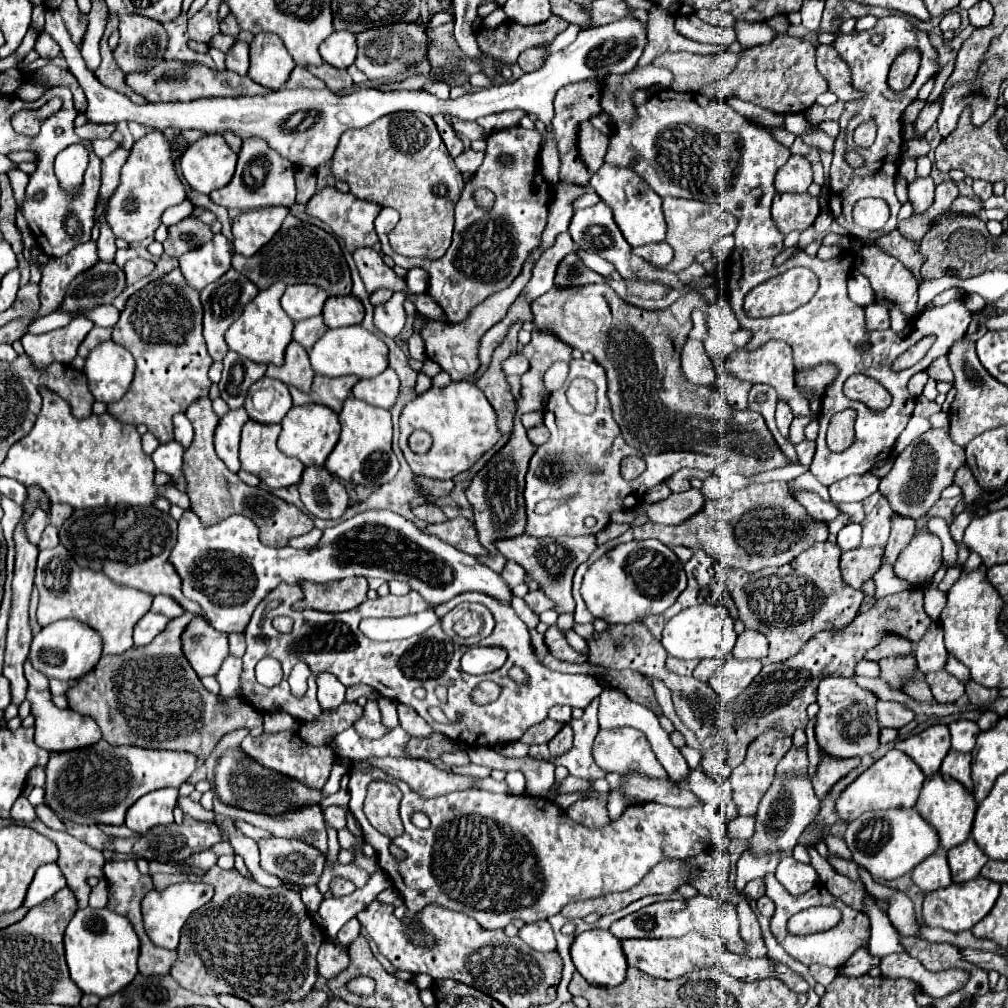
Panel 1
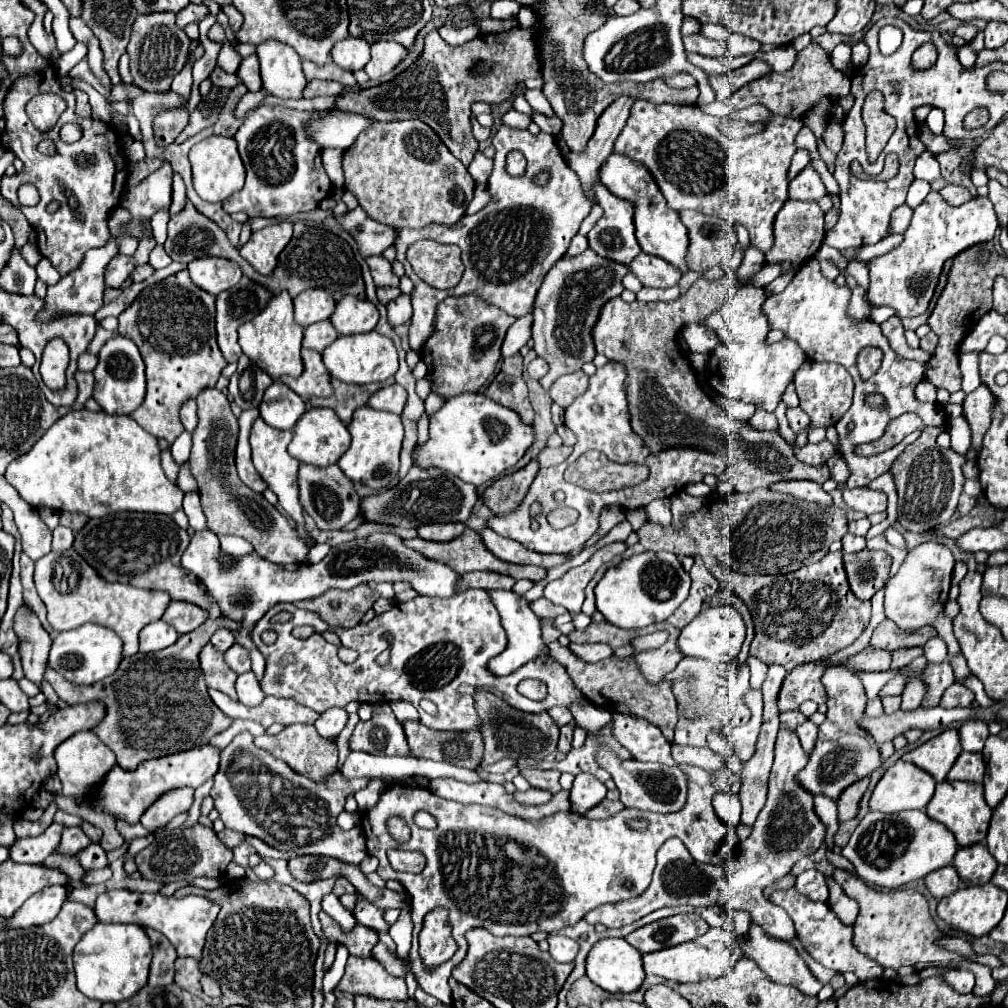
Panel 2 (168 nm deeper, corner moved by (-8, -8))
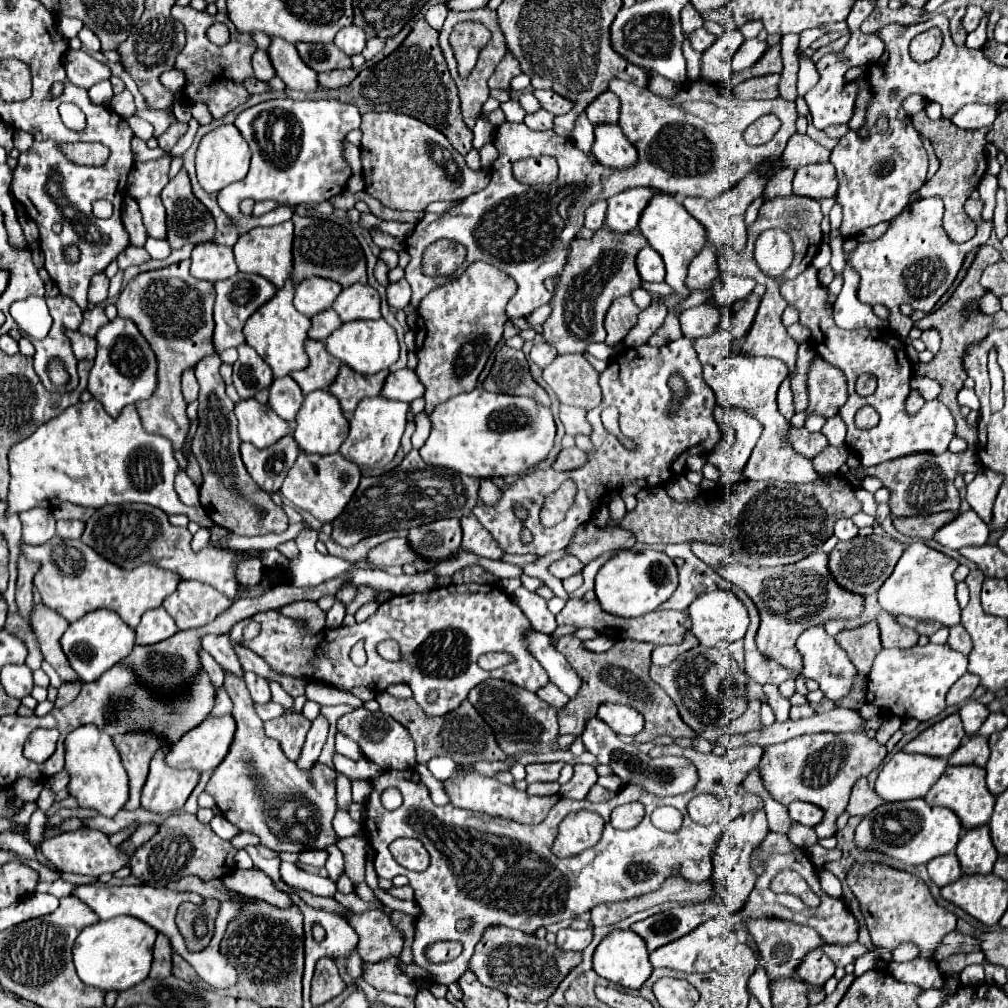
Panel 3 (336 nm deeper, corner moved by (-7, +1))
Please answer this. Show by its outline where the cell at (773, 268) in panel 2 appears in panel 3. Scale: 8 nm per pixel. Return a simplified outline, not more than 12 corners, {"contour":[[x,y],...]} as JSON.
{"contour":[[722,275],[712,285],[714,301],[732,305],[752,293],[754,279]]}

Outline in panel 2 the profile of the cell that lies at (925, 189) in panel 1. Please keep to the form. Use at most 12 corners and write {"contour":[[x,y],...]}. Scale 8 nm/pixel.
{"contour":[[931,190],[905,240],[869,260],[869,300],[927,310],[943,262],[993,240],[989,198]]}

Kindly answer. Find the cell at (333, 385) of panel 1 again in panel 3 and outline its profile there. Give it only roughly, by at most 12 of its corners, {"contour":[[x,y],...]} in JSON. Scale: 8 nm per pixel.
{"contour":[[342,365],[330,393],[344,413],[364,397],[380,395],[388,371],[368,377]]}

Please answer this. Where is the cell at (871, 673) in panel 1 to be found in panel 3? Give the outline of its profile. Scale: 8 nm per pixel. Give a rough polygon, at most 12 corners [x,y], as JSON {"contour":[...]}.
{"contour":[[946,643],[882,649],[866,701],[928,721],[968,657]]}

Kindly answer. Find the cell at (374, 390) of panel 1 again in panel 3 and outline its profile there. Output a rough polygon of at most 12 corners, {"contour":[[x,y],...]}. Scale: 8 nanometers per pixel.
{"contour":[[414,369],[386,377],[382,395],[410,403],[424,395]]}

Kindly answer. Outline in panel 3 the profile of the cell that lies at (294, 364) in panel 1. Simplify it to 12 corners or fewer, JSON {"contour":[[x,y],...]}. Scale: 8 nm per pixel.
{"contour":[[308,339],[304,349],[310,365],[290,377],[304,395],[328,389],[340,361],[326,351],[324,341]]}

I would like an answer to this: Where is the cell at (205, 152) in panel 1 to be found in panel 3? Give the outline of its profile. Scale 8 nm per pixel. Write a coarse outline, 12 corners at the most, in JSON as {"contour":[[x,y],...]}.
{"contour":[[234,125],[210,131],[196,153],[204,191],[242,181],[250,153]]}

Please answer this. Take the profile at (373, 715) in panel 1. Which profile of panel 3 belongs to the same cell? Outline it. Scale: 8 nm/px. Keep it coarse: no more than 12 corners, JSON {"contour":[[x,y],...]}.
{"contour":[[354,709],[338,731],[380,769],[416,765],[406,727],[382,711]]}

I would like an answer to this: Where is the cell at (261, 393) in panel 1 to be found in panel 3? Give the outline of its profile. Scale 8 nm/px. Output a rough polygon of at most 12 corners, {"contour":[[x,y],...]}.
{"contour":[[292,377],[274,379],[270,407],[292,421],[304,393]]}

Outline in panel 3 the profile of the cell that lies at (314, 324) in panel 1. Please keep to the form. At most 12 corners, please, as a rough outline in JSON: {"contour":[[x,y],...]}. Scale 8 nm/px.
{"contour":[[326,309],[312,317],[308,337],[324,341],[340,325],[338,313]]}

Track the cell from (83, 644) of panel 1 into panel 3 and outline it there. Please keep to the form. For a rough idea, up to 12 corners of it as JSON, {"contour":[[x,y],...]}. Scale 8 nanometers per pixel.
{"contour":[[112,609],[70,623],[60,643],[96,681],[130,655],[134,629]]}

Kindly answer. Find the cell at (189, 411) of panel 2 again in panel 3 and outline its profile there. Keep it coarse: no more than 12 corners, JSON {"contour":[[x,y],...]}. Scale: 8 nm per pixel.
{"contour":[[194,369],[182,373],[182,393],[188,403],[198,397]]}

